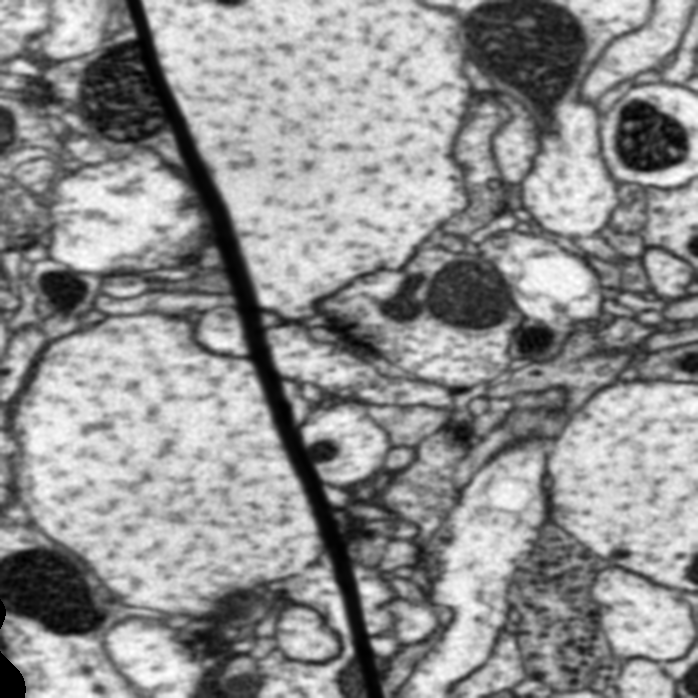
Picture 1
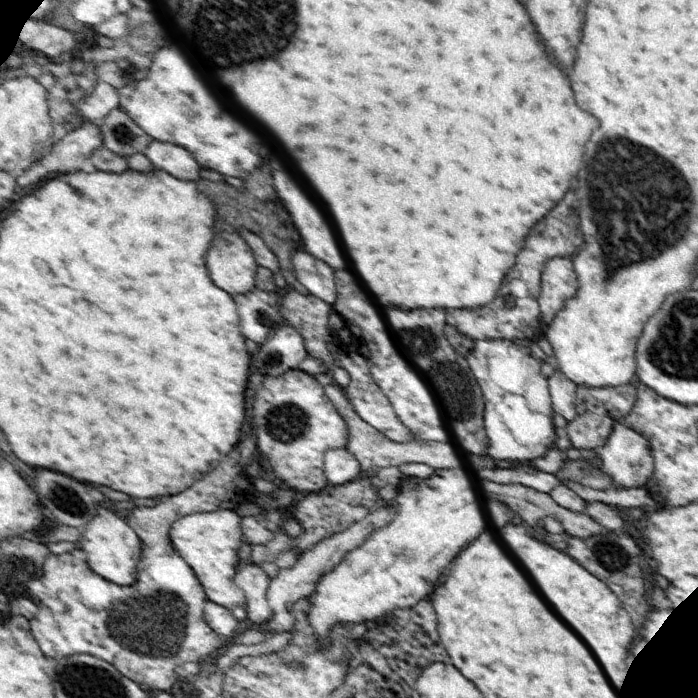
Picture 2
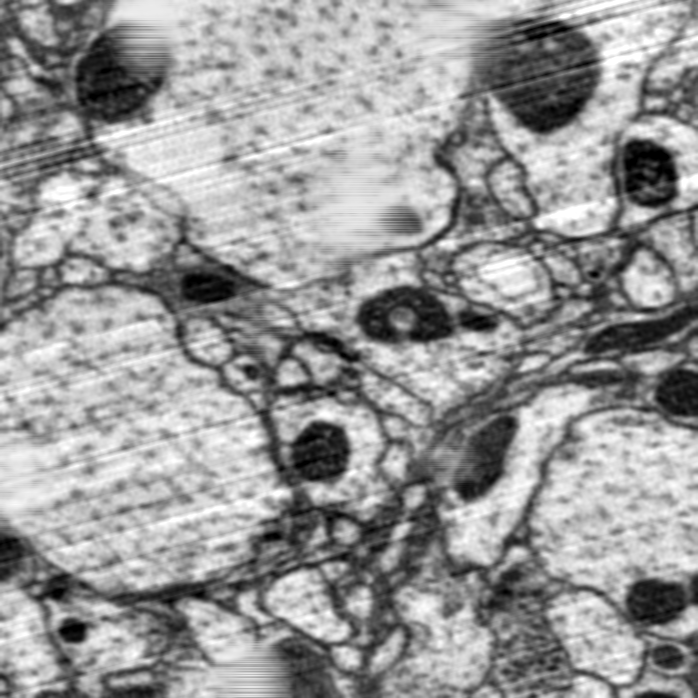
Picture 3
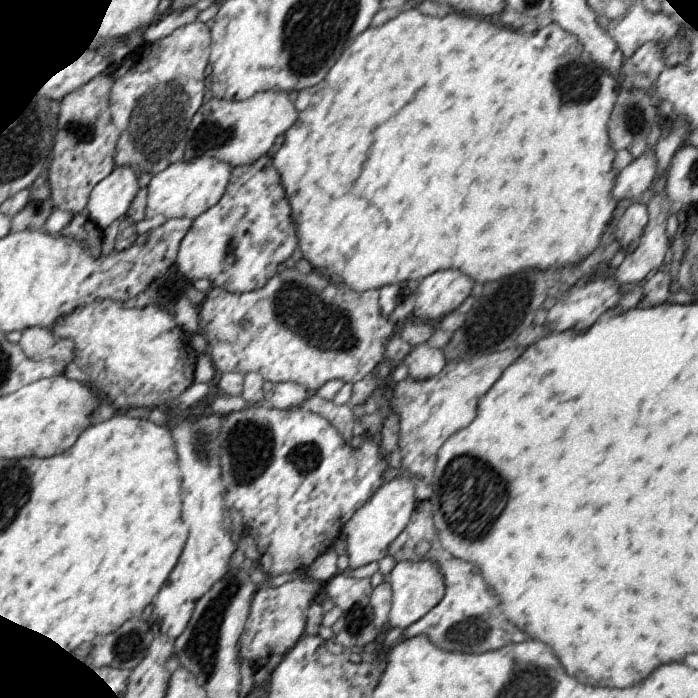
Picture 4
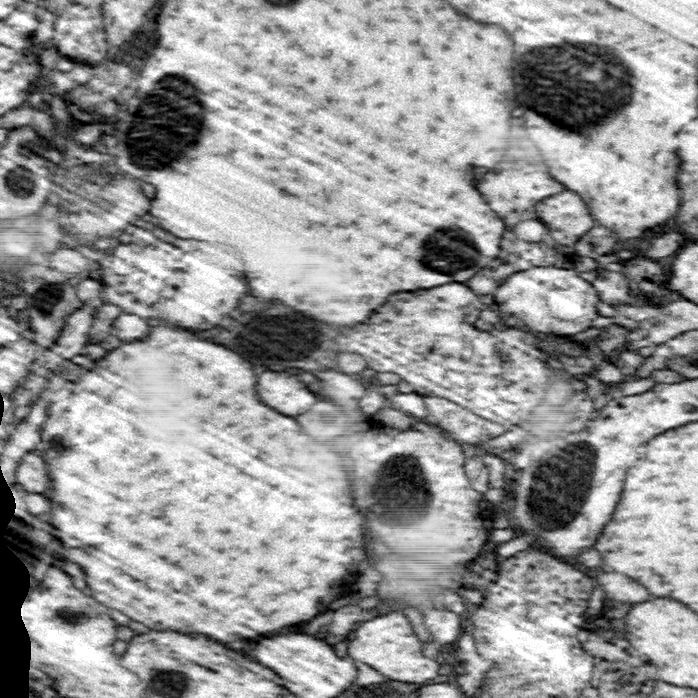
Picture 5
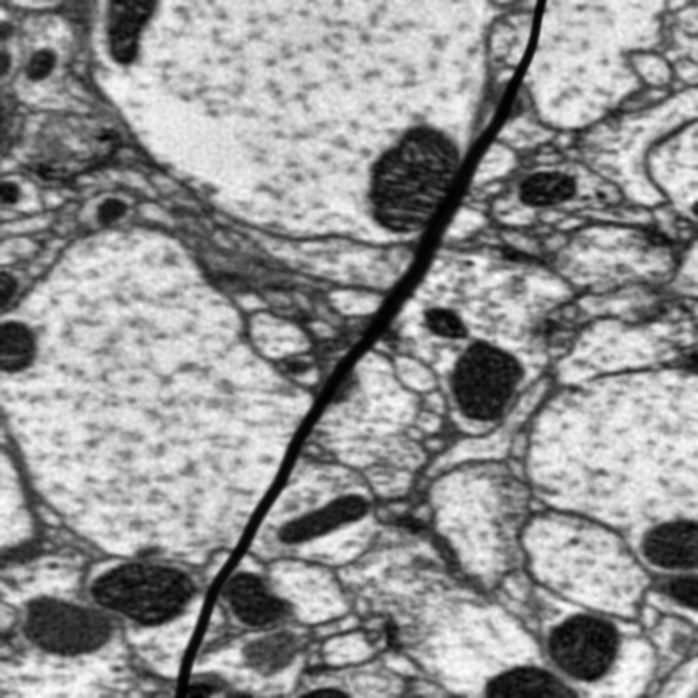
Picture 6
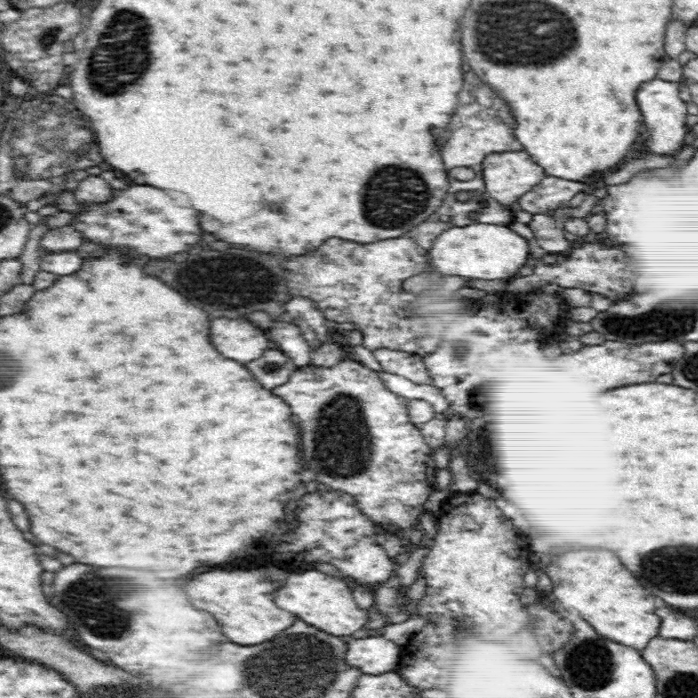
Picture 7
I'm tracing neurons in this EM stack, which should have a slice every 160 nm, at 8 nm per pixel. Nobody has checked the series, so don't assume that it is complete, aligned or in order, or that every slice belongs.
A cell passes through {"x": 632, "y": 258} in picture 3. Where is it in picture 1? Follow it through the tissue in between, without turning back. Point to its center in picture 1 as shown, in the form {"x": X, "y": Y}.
{"x": 668, "y": 275}

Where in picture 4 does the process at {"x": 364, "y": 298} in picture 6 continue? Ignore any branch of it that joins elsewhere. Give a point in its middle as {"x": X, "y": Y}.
{"x": 422, "y": 361}

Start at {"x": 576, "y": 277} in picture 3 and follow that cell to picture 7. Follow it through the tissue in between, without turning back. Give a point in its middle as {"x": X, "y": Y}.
{"x": 549, "y": 228}

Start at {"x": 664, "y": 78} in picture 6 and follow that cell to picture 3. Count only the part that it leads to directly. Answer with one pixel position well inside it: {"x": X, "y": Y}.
{"x": 664, "y": 165}

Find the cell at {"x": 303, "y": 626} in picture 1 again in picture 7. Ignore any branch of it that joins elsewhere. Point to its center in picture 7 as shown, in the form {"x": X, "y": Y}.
{"x": 246, "y": 609}

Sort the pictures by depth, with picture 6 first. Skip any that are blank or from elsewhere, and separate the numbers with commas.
6, 4, 7, 5, 3, 2, 1

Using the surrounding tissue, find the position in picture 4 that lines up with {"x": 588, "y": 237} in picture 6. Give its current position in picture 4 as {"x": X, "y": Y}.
{"x": 298, "y": 627}

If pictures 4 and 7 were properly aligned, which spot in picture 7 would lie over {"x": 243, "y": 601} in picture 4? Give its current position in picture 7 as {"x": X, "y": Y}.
{"x": 615, "y": 303}

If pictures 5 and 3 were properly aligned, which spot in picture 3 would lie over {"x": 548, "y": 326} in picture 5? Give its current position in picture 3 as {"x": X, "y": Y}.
{"x": 489, "y": 294}

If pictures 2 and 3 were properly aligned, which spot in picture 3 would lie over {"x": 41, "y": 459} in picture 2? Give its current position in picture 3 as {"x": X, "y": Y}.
{"x": 115, "y": 596}

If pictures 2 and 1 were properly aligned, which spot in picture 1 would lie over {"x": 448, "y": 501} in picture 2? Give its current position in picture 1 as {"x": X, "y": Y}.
{"x": 518, "y": 425}

